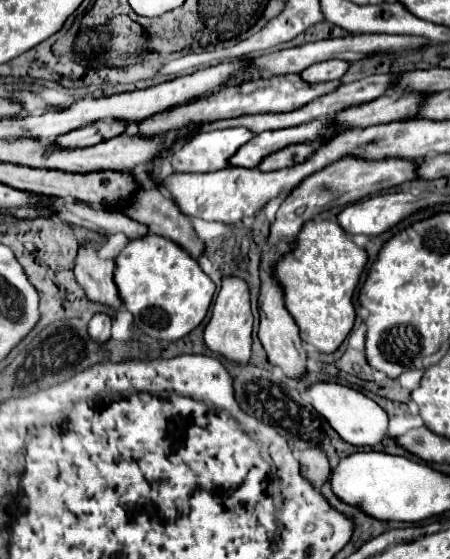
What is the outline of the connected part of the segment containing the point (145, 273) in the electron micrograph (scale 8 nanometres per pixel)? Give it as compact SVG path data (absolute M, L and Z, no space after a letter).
M148 235L144 239L134 239L130 241L124 251L116 257L116 273L114 281L120 293L120 299L124 301L126 309L134 315L134 325L148 337L152 339L164 339L164 341L178 341L186 337L192 329L196 329L202 319L208 313L208 307L214 297L214 283L210 277L200 269L198 261L192 259L180 245L176 245L170 239L158 237L158 235Z

